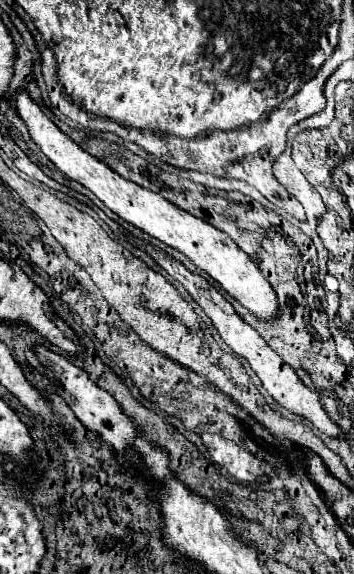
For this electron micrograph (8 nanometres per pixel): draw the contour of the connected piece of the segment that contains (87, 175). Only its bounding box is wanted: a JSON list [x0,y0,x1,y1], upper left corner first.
[17,91,279,321]

